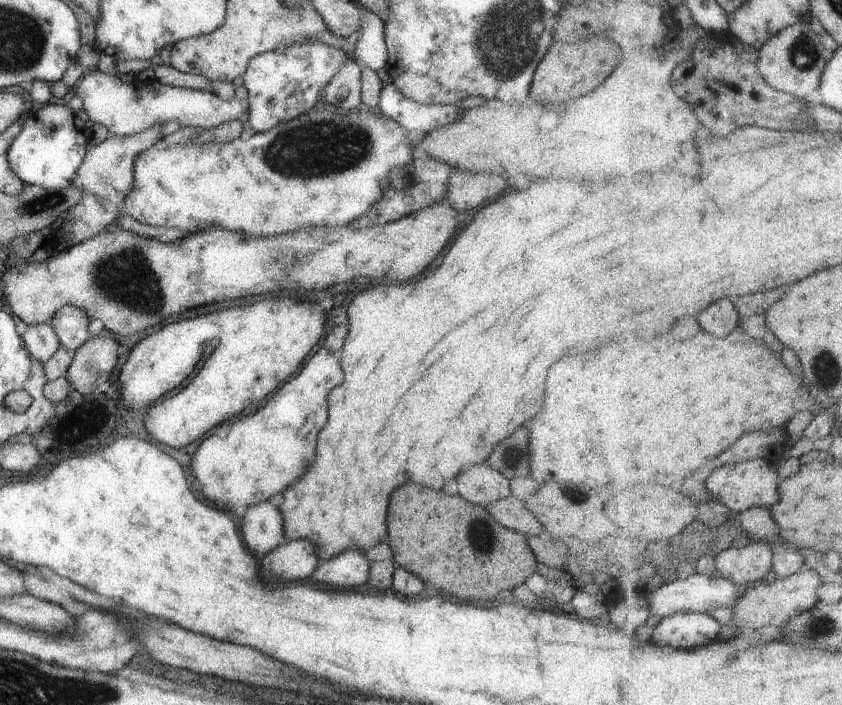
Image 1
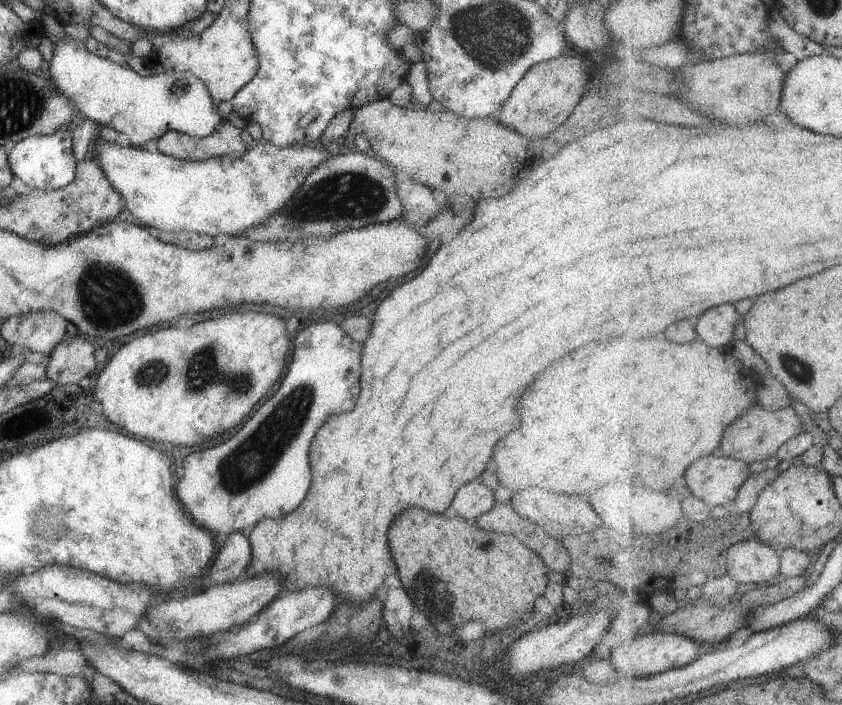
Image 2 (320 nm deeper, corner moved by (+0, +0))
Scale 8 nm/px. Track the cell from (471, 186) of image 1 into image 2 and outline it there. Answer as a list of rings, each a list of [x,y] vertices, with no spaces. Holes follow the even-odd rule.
[[[397,176],[395,179],[396,195],[401,203],[400,216],[397,220],[407,223],[413,230],[419,231],[427,216],[443,208],[446,195],[436,192],[428,186],[416,183],[409,178]]]

